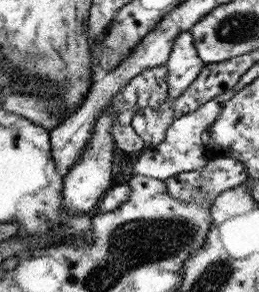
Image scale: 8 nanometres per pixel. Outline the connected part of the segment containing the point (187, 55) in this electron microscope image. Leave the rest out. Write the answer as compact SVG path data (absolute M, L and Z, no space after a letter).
M190 31L181 32L172 45L169 59L164 63L168 69L168 99L177 99L189 89L203 67Z

